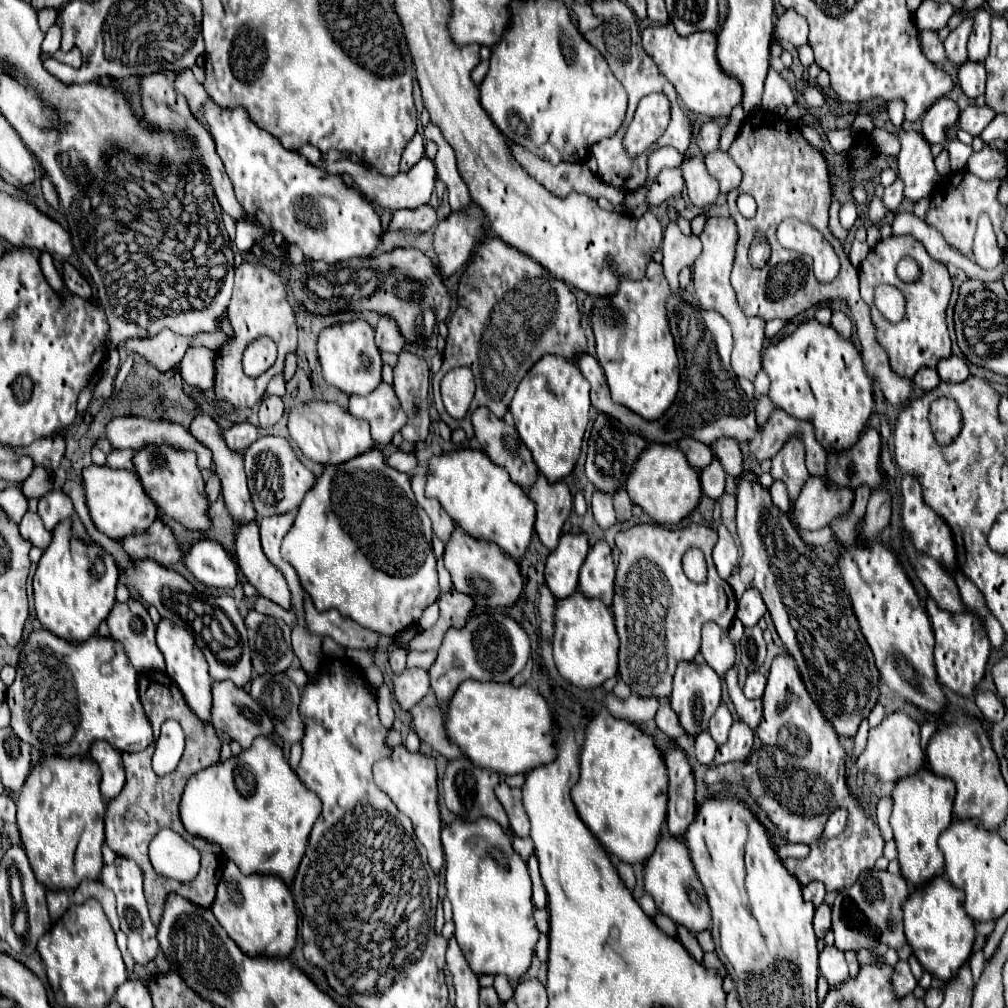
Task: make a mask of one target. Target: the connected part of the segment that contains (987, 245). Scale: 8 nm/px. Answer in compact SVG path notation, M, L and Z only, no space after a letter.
M979 215L975 241L973 241L973 257L977 265L983 269L993 269L1001 261L1001 255L1003 249L997 245L997 237L991 227L991 221L987 219L987 215Z

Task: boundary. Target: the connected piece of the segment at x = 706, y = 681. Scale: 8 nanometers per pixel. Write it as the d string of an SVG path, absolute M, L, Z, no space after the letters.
M683 661L677 665L675 677L673 677L673 693L669 697L671 709L677 713L681 727L687 735L699 735L699 731L705 731L709 725L711 715L721 703L721 677L707 665L707 663L693 663Z

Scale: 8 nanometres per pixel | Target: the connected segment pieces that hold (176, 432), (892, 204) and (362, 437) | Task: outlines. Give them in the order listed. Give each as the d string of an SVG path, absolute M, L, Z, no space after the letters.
M115 417L107 425L109 443L117 449L139 449L145 445L171 445L177 449L195 451L197 465L207 469L212 463L212 453L201 447L193 435L169 419L145 419L145 417Z
M895 179L889 187L885 187L881 201L883 201L883 205L887 207L889 213L895 213L899 209L899 205L903 201L903 183L901 183L901 179Z
M301 401L287 411L287 429L301 453L321 465L337 465L369 451L375 443L371 439L369 423L355 419L347 409L335 401Z

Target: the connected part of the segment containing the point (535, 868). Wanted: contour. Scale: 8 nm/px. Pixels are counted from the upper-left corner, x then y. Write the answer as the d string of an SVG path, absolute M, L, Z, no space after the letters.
M531 855L531 857L527 859L527 867L529 867L529 875L532 880L533 904L539 909L547 909L547 893L541 875L539 875L539 865L537 865L537 857L535 857L535 855Z

